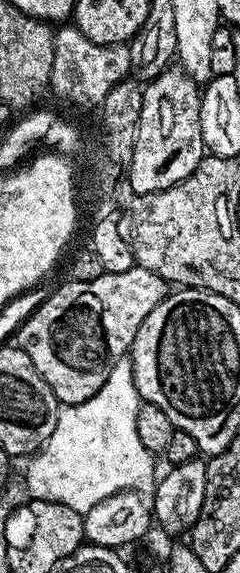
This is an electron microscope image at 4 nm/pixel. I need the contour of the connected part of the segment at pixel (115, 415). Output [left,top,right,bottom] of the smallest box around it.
[26,358,158,513]

